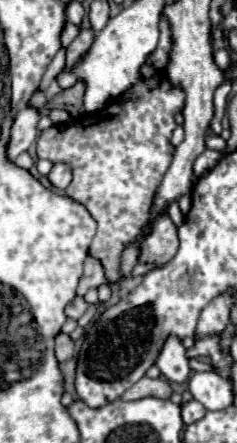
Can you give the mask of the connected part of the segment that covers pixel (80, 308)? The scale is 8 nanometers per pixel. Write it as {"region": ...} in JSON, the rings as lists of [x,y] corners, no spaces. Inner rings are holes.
{"region":[[[76,296],[76,298],[66,306],[66,316],[78,320],[78,318],[86,312],[86,308],[88,308],[88,304],[84,302],[84,298],[82,298],[82,296]]]}

